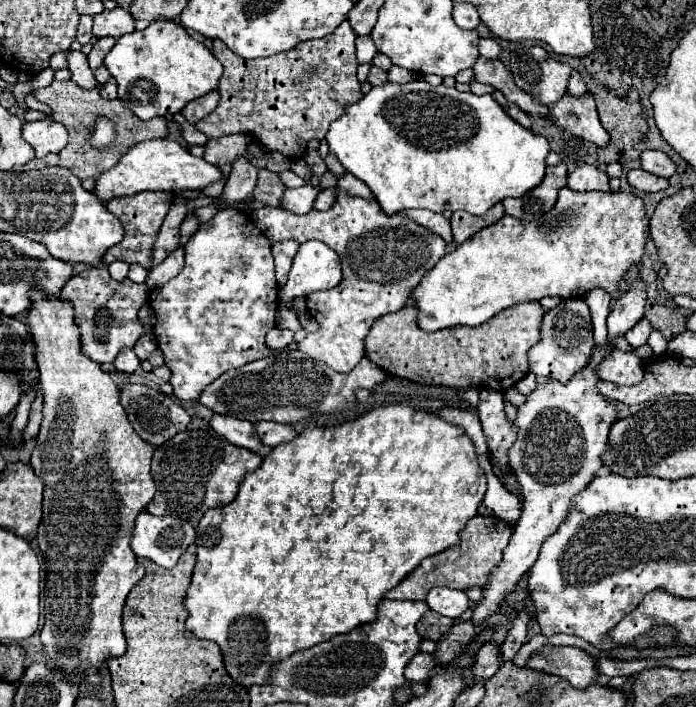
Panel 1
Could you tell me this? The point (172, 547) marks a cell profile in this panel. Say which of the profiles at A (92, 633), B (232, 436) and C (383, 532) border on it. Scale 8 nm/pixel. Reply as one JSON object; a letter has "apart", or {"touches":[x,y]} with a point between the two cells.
{"A":{"touches":[132,533]},"B":"apart","C":{"touches":[196,534]}}

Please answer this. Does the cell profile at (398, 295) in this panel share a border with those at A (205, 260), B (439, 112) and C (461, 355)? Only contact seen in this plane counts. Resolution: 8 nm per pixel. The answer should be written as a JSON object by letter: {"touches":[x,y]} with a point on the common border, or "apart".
{"A":{"touches":[260,229]},"B":{"touches":[384,211]},"C":{"touches":[375,320]}}

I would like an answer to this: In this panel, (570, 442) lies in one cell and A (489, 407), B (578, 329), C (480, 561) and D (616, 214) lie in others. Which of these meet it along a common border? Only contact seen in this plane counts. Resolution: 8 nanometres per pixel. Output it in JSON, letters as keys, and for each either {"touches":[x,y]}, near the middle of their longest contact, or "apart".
{"A":{"touches":[512,444]},"B":{"touches":[577,372]},"C":{"touches":[501,560]},"D":{"touches":[629,273]}}

